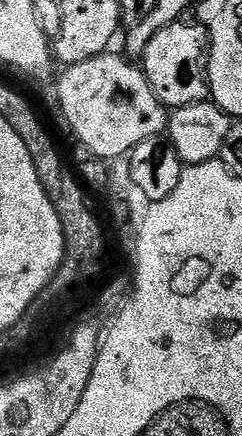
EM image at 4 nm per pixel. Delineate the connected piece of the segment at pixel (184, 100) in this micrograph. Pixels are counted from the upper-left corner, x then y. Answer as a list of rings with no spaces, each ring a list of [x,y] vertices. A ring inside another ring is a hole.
[[[181,19],[173,25],[162,27],[162,31],[150,39],[142,54],[142,68],[148,76],[150,87],[156,98],[169,110],[207,101],[210,97],[206,68],[208,32],[199,23],[187,25],[186,22],[187,20]]]

